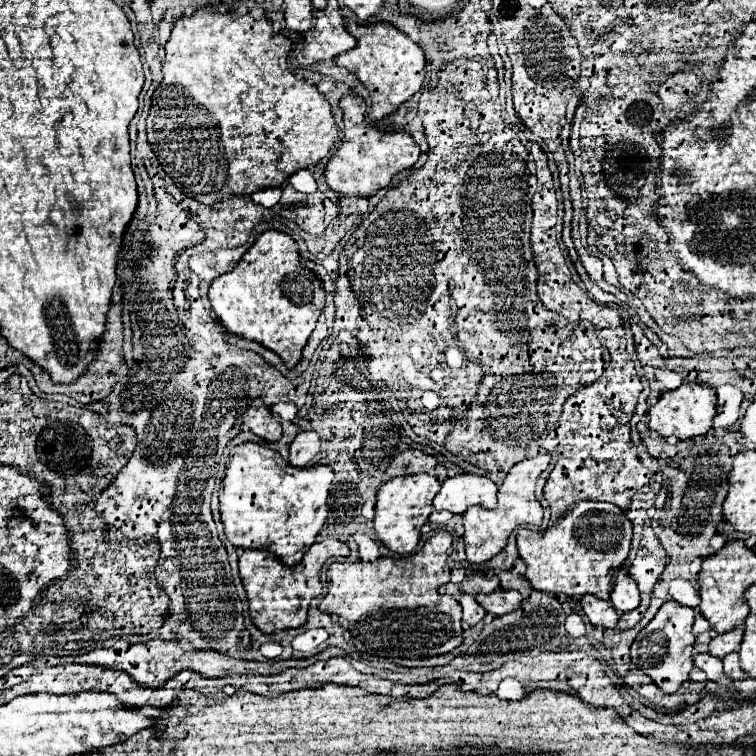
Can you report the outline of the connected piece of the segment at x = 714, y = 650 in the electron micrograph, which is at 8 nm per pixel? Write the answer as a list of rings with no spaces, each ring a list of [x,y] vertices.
[[[735,627],[735,629],[731,629],[723,635],[715,635],[713,641],[709,643],[709,653],[723,659],[727,653],[739,649],[741,639],[743,639],[743,629],[741,627]]]

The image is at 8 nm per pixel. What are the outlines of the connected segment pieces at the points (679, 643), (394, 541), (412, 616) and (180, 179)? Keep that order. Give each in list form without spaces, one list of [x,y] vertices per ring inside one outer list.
[[[667,601],[653,621],[645,629],[639,631],[637,639],[631,645],[631,661],[645,671],[655,685],[659,685],[665,693],[677,693],[679,687],[689,679],[689,673],[693,669],[693,641],[691,635],[693,627],[693,609],[683,607],[677,601]]]
[[[429,473],[395,477],[381,485],[381,489],[377,493],[373,523],[375,523],[375,533],[377,533],[379,541],[387,549],[391,549],[393,553],[399,553],[399,555],[407,555],[407,553],[415,551],[419,537],[421,537],[421,527],[433,511],[431,501],[439,493],[439,487],[441,487],[439,481]]]
[[[439,531],[421,547],[421,561],[413,557],[379,557],[373,563],[335,563],[327,575],[327,595],[319,609],[349,621],[355,649],[377,657],[433,657],[461,645],[461,605],[451,595],[441,595],[439,585],[449,583],[447,565],[451,533]]]
[[[197,9],[193,17],[181,17],[171,31],[171,39],[165,45],[165,61],[163,61],[163,81],[153,93],[151,111],[147,117],[147,141],[159,159],[163,171],[175,181],[175,185],[187,193],[187,197],[195,197],[205,205],[213,205],[221,199],[229,199],[229,195],[251,195],[253,191],[261,191],[267,187],[283,187],[285,181],[297,169],[315,167],[321,159],[329,157],[333,147],[337,147],[337,127],[331,113],[329,101],[317,91],[317,87],[307,85],[305,81],[297,81],[295,75],[287,69],[287,53],[291,49],[291,41],[283,33],[275,33],[269,19],[253,19],[251,15],[243,15],[241,19],[231,19],[227,13]]]

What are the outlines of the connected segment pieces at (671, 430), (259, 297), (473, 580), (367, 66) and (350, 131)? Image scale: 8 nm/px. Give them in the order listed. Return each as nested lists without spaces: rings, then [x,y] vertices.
[[[683,383],[675,391],[667,391],[653,407],[649,407],[649,429],[657,431],[661,437],[677,437],[691,439],[697,435],[705,435],[711,429],[711,421],[715,415],[715,389],[703,383]]]
[[[269,229],[245,251],[233,271],[211,281],[209,301],[229,333],[263,343],[263,347],[275,351],[291,369],[301,359],[301,351],[315,329],[325,305],[325,291],[321,281],[315,275],[307,275],[301,267],[297,243],[287,233]]]
[[[473,575],[469,579],[465,579],[461,583],[461,589],[465,593],[491,593],[495,587],[499,587],[499,577],[493,575],[493,577],[485,577],[485,575]]]
[[[345,19],[345,27],[357,39],[357,47],[341,53],[335,57],[335,61],[339,67],[357,75],[357,79],[369,89],[373,101],[369,117],[375,125],[379,125],[381,119],[395,113],[401,103],[419,91],[425,77],[423,51],[417,47],[417,43],[389,23],[357,23],[353,19]]]
[[[345,95],[341,99],[343,109],[343,141],[339,151],[329,159],[325,167],[327,185],[339,195],[357,195],[373,197],[379,189],[391,185],[393,177],[401,171],[407,171],[419,159],[419,145],[405,131],[385,133],[379,131],[367,119],[367,105],[359,95]]]

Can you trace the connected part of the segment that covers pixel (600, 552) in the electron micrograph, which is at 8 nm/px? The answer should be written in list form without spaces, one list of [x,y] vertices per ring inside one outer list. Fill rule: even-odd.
[[[579,501],[567,515],[543,531],[517,531],[517,549],[527,565],[525,577],[533,589],[555,595],[591,593],[597,599],[609,599],[613,573],[627,559],[631,541],[633,523],[627,519],[625,511],[603,501]]]

